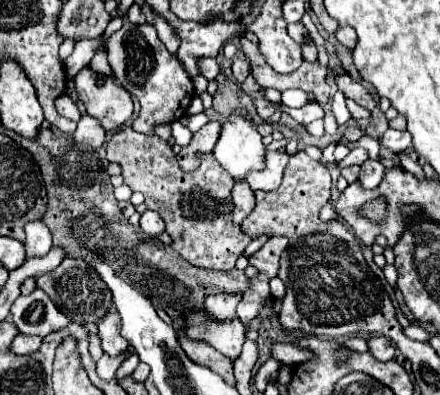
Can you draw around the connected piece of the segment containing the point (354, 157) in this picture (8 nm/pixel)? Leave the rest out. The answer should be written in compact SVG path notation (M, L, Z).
M354 146L352 150L350 150L350 154L346 156L346 160L342 160L342 166L352 166L352 164L364 164L368 160L368 152L364 150L364 148L358 148L358 146Z

